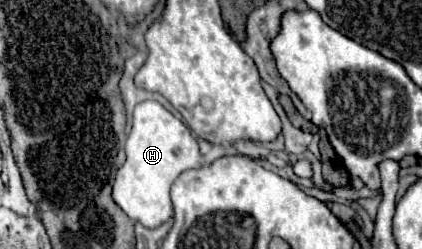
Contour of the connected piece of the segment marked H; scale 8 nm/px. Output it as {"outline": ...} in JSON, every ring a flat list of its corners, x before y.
{"outline":[[143,101,135,107,133,127,125,143,127,161,117,171,113,183,113,201,143,227,157,227,173,215,169,187,181,171,201,165,201,153,189,127,171,115,157,101]]}

